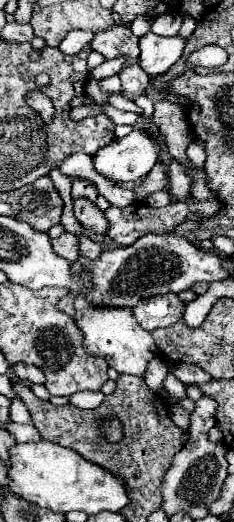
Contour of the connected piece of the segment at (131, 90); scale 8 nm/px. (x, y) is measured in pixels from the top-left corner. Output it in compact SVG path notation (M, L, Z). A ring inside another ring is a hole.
M138 61L126 65L118 77L122 81L122 95L128 99L136 99L138 95L142 95L150 83L150 75L140 67Z

